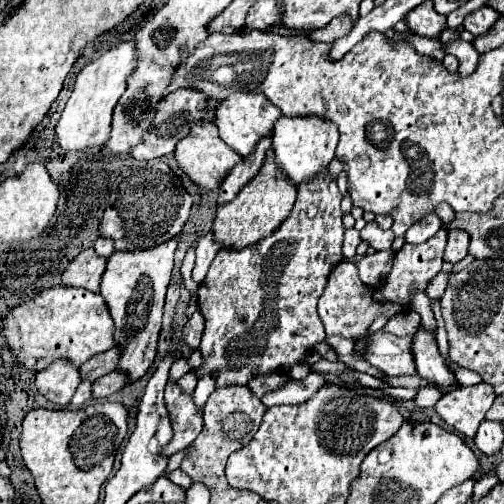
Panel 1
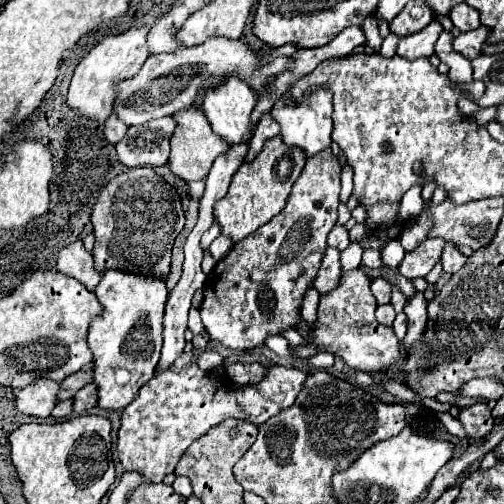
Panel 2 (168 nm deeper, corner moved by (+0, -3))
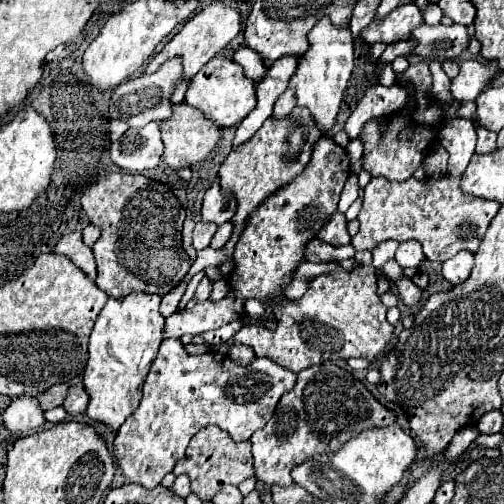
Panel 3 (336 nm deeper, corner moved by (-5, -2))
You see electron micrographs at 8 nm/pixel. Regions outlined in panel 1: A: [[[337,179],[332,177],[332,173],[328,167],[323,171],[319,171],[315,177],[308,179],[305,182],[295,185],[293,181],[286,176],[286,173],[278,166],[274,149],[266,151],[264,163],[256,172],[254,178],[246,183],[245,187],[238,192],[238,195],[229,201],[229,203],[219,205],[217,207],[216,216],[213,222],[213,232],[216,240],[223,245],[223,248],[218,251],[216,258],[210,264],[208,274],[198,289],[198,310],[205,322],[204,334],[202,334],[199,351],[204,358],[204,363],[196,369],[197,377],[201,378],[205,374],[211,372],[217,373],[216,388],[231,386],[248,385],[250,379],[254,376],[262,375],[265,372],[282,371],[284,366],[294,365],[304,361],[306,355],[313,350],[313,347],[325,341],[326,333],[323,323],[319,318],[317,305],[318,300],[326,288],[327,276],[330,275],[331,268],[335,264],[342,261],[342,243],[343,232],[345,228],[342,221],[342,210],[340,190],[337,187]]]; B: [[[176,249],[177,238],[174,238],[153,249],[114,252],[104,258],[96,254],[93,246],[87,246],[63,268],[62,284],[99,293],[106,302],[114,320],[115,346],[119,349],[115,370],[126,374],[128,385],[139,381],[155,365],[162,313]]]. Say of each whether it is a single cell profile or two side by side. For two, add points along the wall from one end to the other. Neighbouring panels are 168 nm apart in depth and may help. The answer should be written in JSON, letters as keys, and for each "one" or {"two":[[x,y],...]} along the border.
{"A":{"two":[[296,185],[296,196],[291,210],[273,231],[256,242],[241,248],[223,247]]},"B":{"two":[[107,258],[100,278],[99,292]]}}

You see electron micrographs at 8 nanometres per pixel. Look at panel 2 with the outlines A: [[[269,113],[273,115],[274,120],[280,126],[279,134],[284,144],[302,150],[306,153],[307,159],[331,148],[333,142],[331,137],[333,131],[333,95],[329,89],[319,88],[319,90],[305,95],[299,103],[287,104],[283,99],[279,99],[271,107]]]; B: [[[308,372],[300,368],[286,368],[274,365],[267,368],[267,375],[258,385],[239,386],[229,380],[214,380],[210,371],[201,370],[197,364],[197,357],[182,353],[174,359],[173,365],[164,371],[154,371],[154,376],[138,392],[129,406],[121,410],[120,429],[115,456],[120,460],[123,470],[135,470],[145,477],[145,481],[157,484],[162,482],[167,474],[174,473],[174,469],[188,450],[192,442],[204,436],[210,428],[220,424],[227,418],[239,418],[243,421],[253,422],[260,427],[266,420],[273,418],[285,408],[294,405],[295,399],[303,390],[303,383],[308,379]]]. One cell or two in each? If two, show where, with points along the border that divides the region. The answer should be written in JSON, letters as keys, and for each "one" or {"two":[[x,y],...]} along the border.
{"A":"one","B":"one"}

